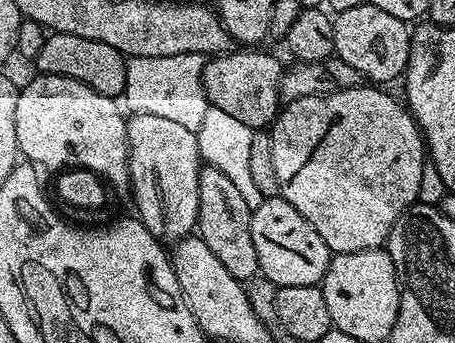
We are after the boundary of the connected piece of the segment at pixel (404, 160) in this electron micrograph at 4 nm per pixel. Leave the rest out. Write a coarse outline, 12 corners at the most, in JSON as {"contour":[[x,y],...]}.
{"contour":[[363,84],[283,105],[279,195],[331,255],[385,247],[426,144]]}

